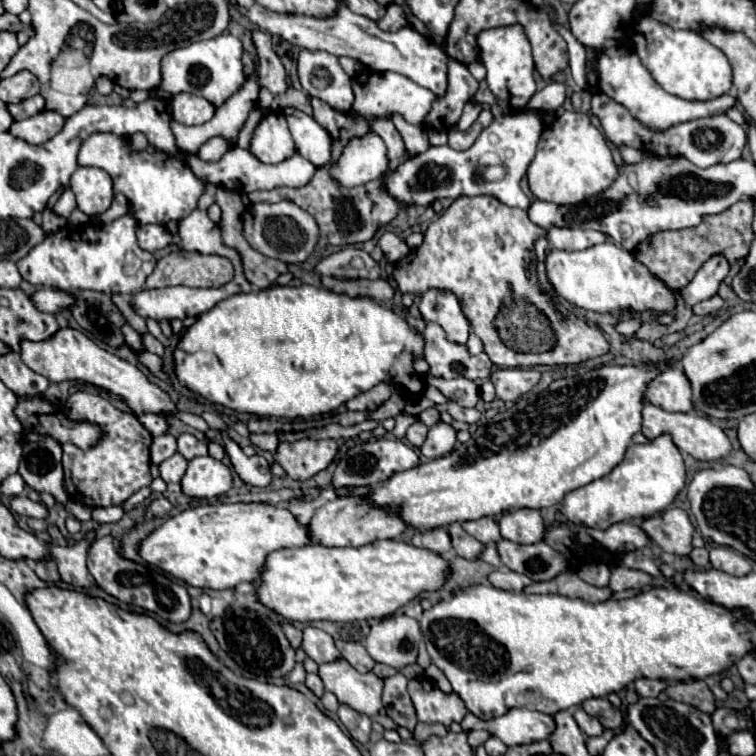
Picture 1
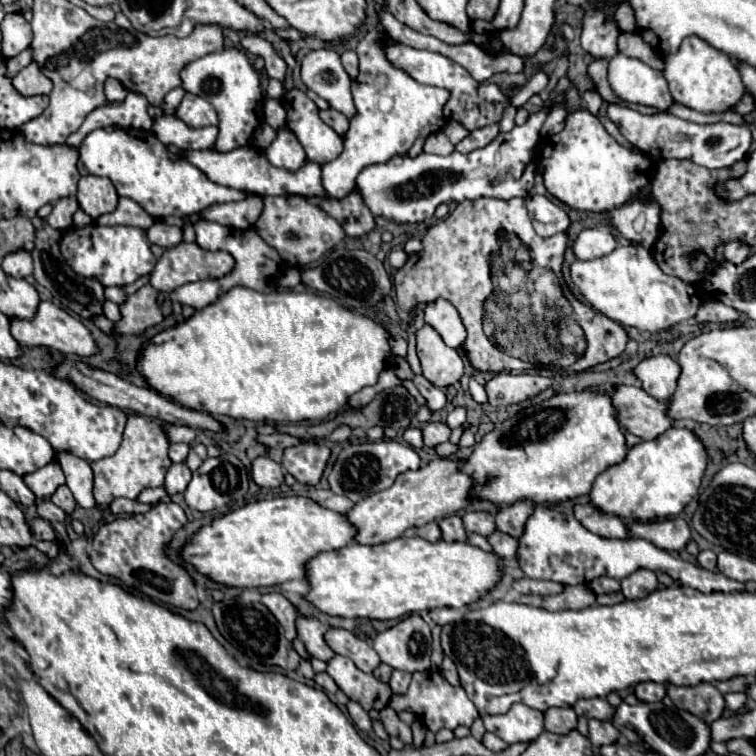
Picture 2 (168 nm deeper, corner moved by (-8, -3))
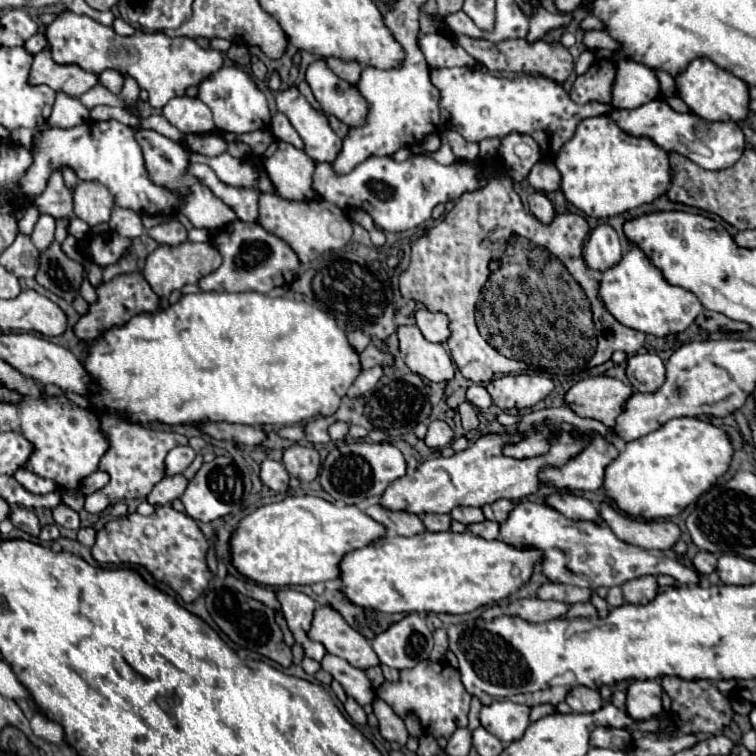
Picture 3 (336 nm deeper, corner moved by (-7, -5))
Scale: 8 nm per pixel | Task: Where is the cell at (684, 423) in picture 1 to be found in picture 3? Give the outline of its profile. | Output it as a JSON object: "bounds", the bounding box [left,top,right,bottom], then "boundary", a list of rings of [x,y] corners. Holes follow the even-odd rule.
{"bounds":[564,375,632,427],"boundary":[[[598,375],[574,383],[564,395],[564,401],[576,415],[590,417],[608,427],[614,427],[622,405],[630,395],[632,387],[614,377]]]}

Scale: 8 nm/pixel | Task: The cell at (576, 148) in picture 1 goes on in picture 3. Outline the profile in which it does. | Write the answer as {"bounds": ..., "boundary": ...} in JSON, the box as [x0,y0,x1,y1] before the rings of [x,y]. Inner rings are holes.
{"bounds":[554,117,670,217],"boundary":[[[590,117],[580,121],[576,135],[554,159],[562,173],[562,193],[590,217],[610,217],[648,205],[670,189],[668,153],[652,139],[626,135],[610,117]]]}

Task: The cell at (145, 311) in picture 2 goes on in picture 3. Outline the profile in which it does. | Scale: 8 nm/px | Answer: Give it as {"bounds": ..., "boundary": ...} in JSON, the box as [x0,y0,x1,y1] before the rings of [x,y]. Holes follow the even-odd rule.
{"bounds":[74,271,160,341],"boundary":[[[140,271],[136,273],[126,273],[126,275],[116,275],[110,281],[102,281],[96,287],[96,303],[90,303],[88,313],[80,315],[80,319],[74,325],[74,335],[82,341],[90,341],[96,339],[102,331],[110,329],[112,325],[122,325],[126,323],[130,317],[144,313],[144,311],[156,311],[160,305],[160,297],[152,291],[152,287],[146,283],[144,275]]]}

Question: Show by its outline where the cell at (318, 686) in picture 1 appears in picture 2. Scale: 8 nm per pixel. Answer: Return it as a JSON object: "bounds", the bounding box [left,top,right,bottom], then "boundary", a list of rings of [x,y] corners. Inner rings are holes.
{"bounds":[315,673,337,693],"boundary":[[[317,673],[317,675],[315,675],[315,683],[317,683],[323,691],[329,691],[329,693],[335,693],[335,691],[337,691],[335,681],[333,681],[327,673]]]}

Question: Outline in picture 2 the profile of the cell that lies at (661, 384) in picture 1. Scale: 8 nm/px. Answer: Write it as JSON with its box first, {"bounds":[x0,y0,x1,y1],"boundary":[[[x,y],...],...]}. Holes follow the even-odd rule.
{"bounds":[635,355,681,403],"boundary":[[[655,355],[655,357],[643,359],[635,367],[635,375],[641,379],[643,389],[651,397],[665,403],[671,401],[671,397],[675,395],[679,373],[681,373],[679,363],[669,355]]]}

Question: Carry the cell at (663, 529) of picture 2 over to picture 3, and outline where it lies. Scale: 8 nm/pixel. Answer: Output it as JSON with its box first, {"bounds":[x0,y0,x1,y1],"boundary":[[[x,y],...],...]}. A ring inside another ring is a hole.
{"bounds":[600,503,680,551],"boundary":[[[600,503],[600,517],[602,521],[622,539],[624,543],[642,547],[646,551],[650,549],[670,549],[680,539],[680,529],[672,521],[640,521],[632,519],[608,503]]]}

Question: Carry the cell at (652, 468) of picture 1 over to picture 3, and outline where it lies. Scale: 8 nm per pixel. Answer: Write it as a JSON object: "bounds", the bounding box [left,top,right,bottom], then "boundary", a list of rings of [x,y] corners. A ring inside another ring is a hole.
{"bounds":[604,417,734,519],"boundary":[[[696,417],[670,419],[666,425],[648,433],[646,437],[626,443],[618,459],[614,459],[614,463],[606,467],[604,489],[616,501],[618,509],[622,509],[632,517],[666,519],[680,515],[692,501],[696,501],[704,491],[708,491],[728,471],[732,457],[734,457],[734,447],[726,431]]]}

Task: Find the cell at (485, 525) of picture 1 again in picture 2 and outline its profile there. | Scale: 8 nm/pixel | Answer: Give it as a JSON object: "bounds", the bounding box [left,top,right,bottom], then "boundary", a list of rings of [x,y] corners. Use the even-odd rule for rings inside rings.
{"bounds":[463,511,495,537],"boundary":[[[471,511],[463,515],[463,525],[469,533],[479,533],[483,537],[489,537],[495,533],[495,517],[487,511]]]}

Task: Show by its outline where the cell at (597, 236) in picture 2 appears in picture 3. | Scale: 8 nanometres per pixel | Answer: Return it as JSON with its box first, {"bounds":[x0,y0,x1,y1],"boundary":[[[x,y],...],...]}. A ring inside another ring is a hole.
{"bounds":[584,225,622,271],"boundary":[[[600,225],[590,233],[584,247],[584,259],[594,271],[606,271],[622,259],[618,235],[610,225]]]}

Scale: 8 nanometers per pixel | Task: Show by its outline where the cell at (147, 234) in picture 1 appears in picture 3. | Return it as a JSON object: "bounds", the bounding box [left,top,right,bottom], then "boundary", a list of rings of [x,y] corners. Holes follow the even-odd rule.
{"bounds":[148,217,188,245],"boundary":[[[174,217],[174,219],[170,219],[170,221],[164,223],[164,225],[152,227],[152,229],[148,231],[148,235],[150,235],[154,241],[158,241],[158,243],[164,243],[164,245],[178,245],[178,243],[186,241],[188,231],[186,231],[186,227]]]}

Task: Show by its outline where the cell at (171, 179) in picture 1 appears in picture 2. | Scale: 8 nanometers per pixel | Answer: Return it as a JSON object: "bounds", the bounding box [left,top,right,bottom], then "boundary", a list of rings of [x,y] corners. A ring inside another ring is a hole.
{"bounds":[77,127,247,219],"boundary":[[[113,127],[91,131],[81,143],[77,169],[81,175],[109,177],[119,197],[133,199],[155,219],[165,219],[171,215],[187,217],[201,213],[215,203],[241,201],[247,197],[247,193],[243,191],[215,185],[185,157],[169,153],[167,147],[151,131],[141,129],[125,131],[121,127]]]}

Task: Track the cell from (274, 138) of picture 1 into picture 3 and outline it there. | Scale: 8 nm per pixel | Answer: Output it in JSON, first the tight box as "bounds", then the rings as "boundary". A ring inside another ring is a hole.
{"bounds":[262,141,318,201],"boundary":[[[272,141],[262,155],[262,165],[270,175],[278,197],[290,201],[310,201],[318,197],[312,189],[316,163],[304,151],[284,141]]]}

